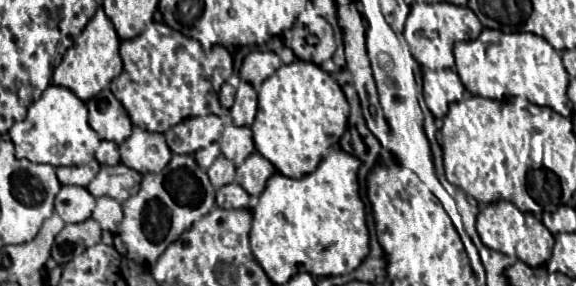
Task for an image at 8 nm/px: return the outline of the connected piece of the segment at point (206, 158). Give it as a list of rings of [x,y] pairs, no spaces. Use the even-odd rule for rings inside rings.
[[[213,143],[213,145],[209,145],[209,147],[201,149],[201,151],[197,151],[197,153],[195,153],[195,159],[197,159],[197,163],[199,163],[203,169],[209,169],[219,155],[221,155],[219,145]]]

